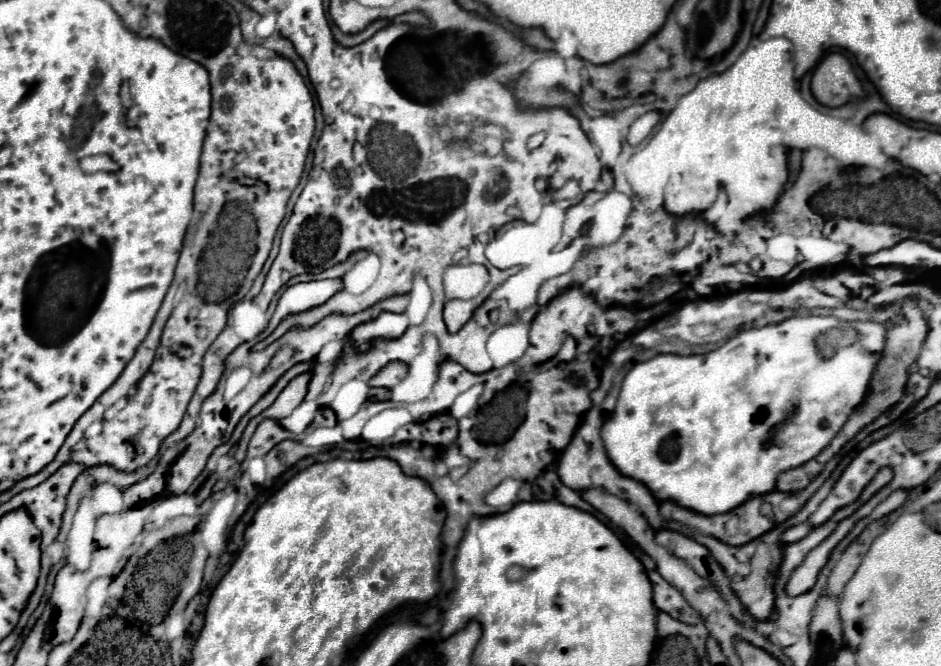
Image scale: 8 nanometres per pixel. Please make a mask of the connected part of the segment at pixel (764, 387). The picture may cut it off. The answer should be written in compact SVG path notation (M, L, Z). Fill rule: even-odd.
M794 316L780 324L738 332L724 346L720 346L714 352L708 352L704 356L704 362L702 362L702 356L658 354L652 360L634 364L632 370L624 376L620 396L616 402L616 410L602 426L604 448L608 452L608 458L616 466L616 470L624 476L630 476L630 478L642 482L658 502L672 500L682 508L688 508L688 510L694 510L694 512L706 514L706 516L730 512L732 508L740 506L742 502L746 502L752 496L772 492L780 472L786 472L790 468L796 468L796 466L812 460L830 444L830 440L844 426L844 422L854 412L854 408L864 400L864 396L868 392L868 380L872 376L872 364L876 364L876 356L880 356L880 348L884 348L884 324L842 322L834 316ZM772 428L776 430L776 436L774 436L774 440L768 440Z

